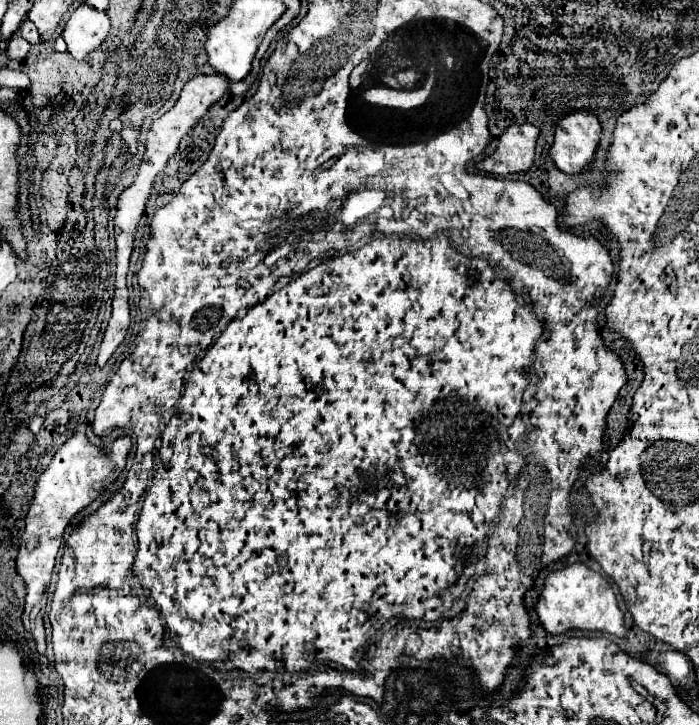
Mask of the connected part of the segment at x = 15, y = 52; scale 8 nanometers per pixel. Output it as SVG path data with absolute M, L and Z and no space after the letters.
M17 33L17 35L13 35L13 39L9 41L9 47L7 47L7 51L9 51L9 57L11 59L23 59L27 53L29 53L29 49L31 49L31 45Z

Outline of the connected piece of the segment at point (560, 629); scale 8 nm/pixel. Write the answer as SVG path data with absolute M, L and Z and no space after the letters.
M573 563L563 571L553 571L545 579L545 589L541 591L535 609L549 635L563 635L571 629L603 631L621 639L627 635L627 629L623 627L623 613L617 607L617 597L611 585L583 563Z

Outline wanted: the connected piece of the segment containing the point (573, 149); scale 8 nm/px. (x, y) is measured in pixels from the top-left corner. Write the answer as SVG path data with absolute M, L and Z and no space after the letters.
M575 111L557 123L549 153L563 173L579 175L593 163L599 139L601 125L597 115L591 111Z

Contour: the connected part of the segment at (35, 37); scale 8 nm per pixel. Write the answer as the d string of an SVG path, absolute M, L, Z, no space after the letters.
M25 21L25 23L21 25L21 35L23 35L31 45L39 45L39 43L41 43L39 33L37 33L37 29L31 25L31 21Z

